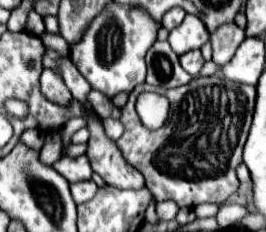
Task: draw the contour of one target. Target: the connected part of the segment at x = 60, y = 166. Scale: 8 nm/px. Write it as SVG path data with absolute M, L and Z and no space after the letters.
M63 156L61 160L57 160L57 162L53 164L53 168L55 168L63 178L67 178L69 182L91 180L91 174L93 174L87 156L77 156L77 158Z

